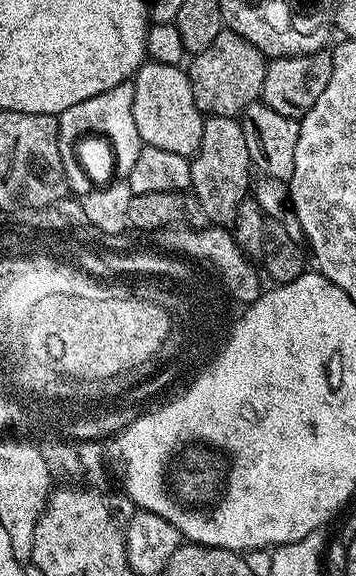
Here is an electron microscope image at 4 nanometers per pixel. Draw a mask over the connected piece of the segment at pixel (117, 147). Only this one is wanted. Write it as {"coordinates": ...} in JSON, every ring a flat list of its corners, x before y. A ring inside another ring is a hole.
{"coordinates":[[130,82,119,83,113,89,105,93,97,94,96,97,87,101,78,102,62,111,58,118,58,151,65,157,74,154,76,143,88,135,101,135,108,138,114,149,116,157,115,174,118,178,125,179,133,169,134,162,143,144,140,141,140,133,133,119,133,93,134,86]]}

